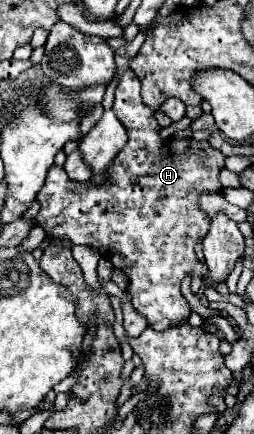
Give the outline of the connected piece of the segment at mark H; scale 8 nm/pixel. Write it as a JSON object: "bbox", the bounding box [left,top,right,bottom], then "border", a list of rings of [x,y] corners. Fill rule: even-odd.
{"bbox":[35,69,225,331],"border":[[[117,69],[119,83],[115,89],[115,103],[113,111],[123,123],[129,141],[127,145],[119,151],[115,157],[111,169],[107,169],[107,185],[101,187],[91,187],[89,183],[85,185],[75,185],[69,181],[67,173],[53,165],[47,173],[45,185],[37,193],[37,201],[41,205],[35,223],[45,229],[47,235],[55,239],[69,239],[73,245],[87,245],[97,249],[105,259],[113,263],[113,267],[121,269],[129,277],[129,287],[131,291],[131,303],[139,315],[143,315],[149,323],[151,329],[163,331],[173,325],[181,325],[187,321],[191,309],[185,297],[179,291],[181,279],[189,275],[201,275],[205,277],[207,265],[199,263],[195,255],[195,245],[205,237],[209,229],[209,219],[207,215],[199,209],[199,195],[203,191],[211,191],[211,177],[219,177],[219,171],[223,169],[225,157],[221,151],[213,149],[207,141],[195,141],[195,139],[169,139],[161,141],[161,127],[157,119],[153,117],[153,111],[147,109],[141,101],[141,83],[137,75],[131,69]]]}

